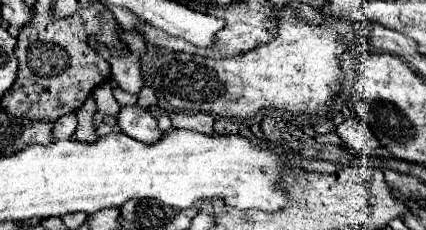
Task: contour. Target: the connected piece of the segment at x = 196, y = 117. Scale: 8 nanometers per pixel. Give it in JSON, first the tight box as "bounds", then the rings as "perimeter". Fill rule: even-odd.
{"bounds":[170,112,214,134],"perimeter":[[[172,112],[170,114],[172,120],[172,128],[190,128],[196,132],[204,132],[204,134],[212,134],[212,122],[214,118],[208,114],[180,114],[180,112]]]}

